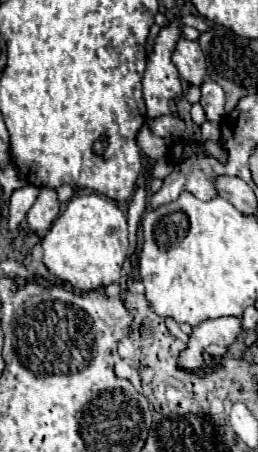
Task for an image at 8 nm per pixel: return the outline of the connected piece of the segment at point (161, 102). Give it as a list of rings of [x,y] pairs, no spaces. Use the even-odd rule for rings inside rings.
[[[170,21],[166,27],[160,29],[154,53],[148,57],[148,69],[142,81],[148,119],[170,115],[170,99],[182,93],[178,69],[172,63],[172,53],[178,39],[180,39],[180,23]]]

